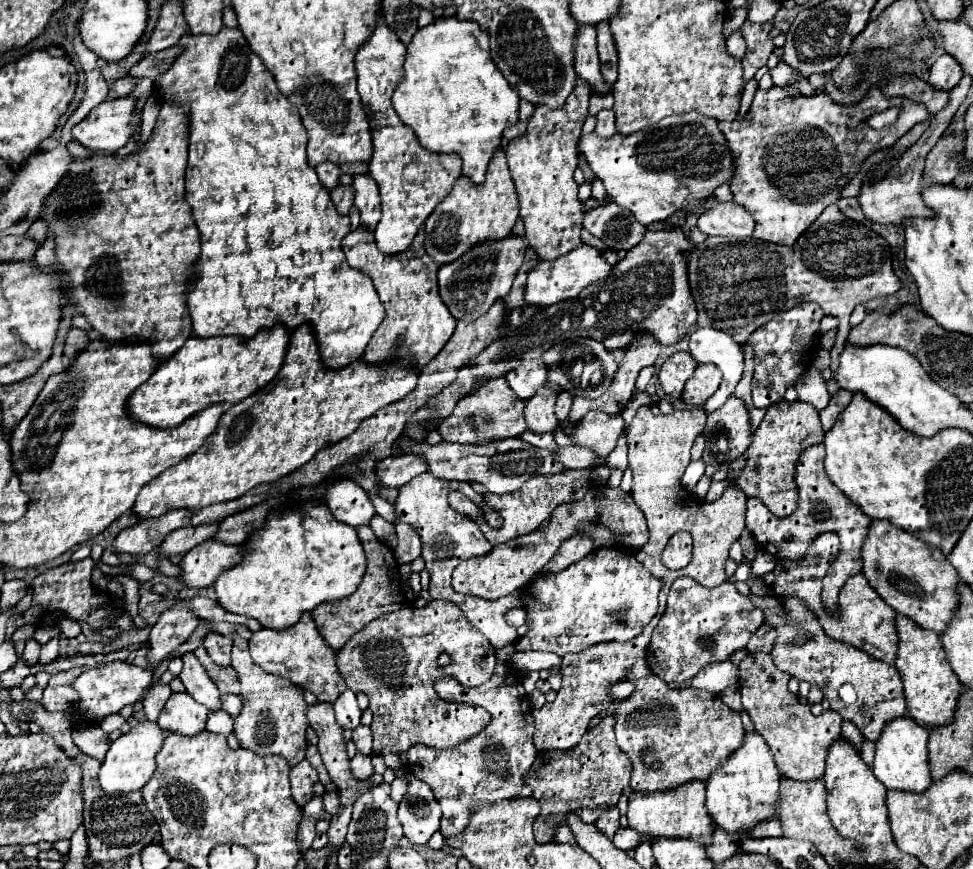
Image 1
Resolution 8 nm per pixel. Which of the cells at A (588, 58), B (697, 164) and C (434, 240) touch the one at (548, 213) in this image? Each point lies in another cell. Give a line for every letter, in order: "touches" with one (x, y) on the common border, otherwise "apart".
A: touches (586, 81)
B: touches (576, 145)
C: touches (512, 179)

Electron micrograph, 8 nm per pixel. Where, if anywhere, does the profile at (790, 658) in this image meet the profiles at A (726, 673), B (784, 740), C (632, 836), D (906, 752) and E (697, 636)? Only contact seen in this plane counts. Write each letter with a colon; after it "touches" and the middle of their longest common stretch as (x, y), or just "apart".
A: apart
B: touches (777, 667)
C: apart
D: touches (886, 724)
E: touches (757, 608)

